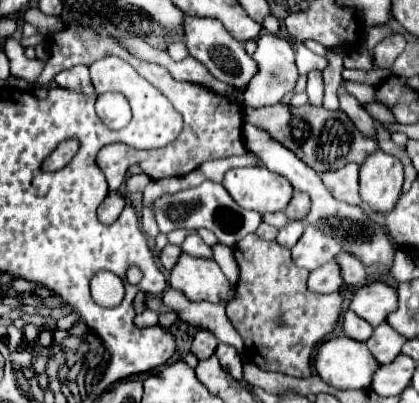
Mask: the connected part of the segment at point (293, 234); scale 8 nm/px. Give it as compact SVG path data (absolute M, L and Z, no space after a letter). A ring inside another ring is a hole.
M291 221L289 225L285 225L283 229L279 229L279 237L277 237L277 243L279 245L283 245L283 247L287 247L287 249L291 249L297 241L299 241L299 237L303 235L303 225L299 223L299 221Z

